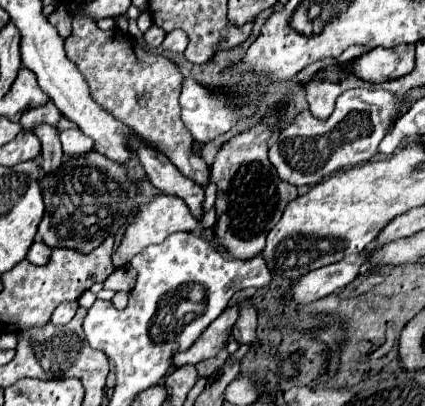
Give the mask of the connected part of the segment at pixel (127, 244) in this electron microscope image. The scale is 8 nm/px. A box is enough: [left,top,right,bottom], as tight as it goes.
[113,194,199,268]

